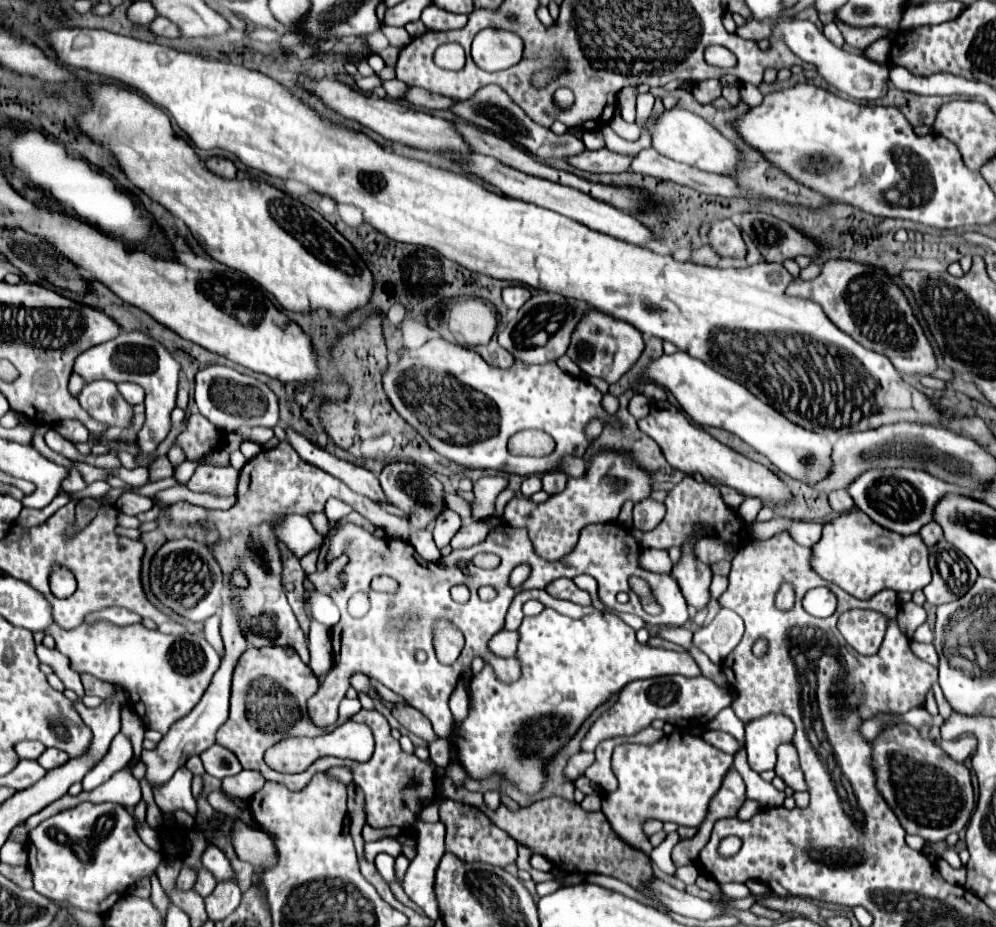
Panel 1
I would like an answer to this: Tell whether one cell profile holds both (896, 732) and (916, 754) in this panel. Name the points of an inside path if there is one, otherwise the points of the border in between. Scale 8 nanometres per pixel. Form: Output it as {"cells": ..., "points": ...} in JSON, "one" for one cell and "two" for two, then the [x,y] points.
{"cells":"one","points":[[904,745]]}

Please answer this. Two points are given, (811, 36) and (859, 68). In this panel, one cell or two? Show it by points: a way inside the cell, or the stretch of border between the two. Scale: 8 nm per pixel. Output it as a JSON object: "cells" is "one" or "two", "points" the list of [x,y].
{"cells":"one","points":[[851,58]]}

